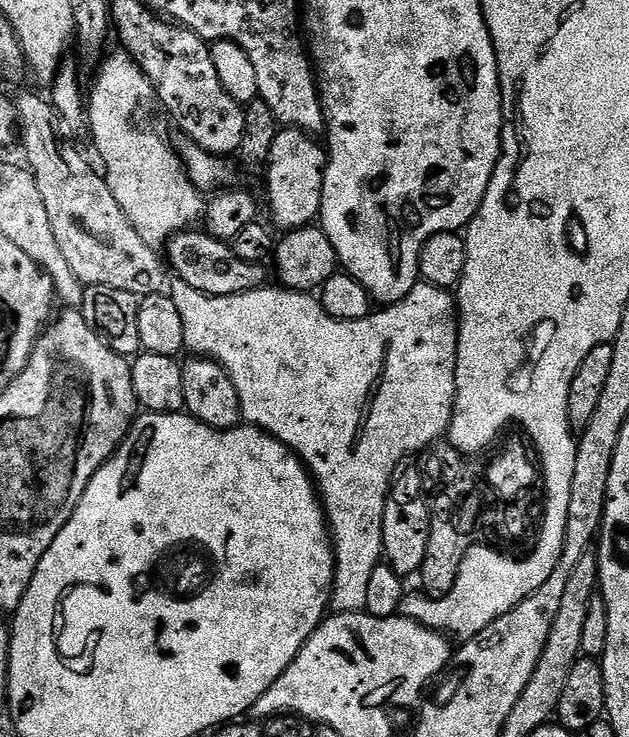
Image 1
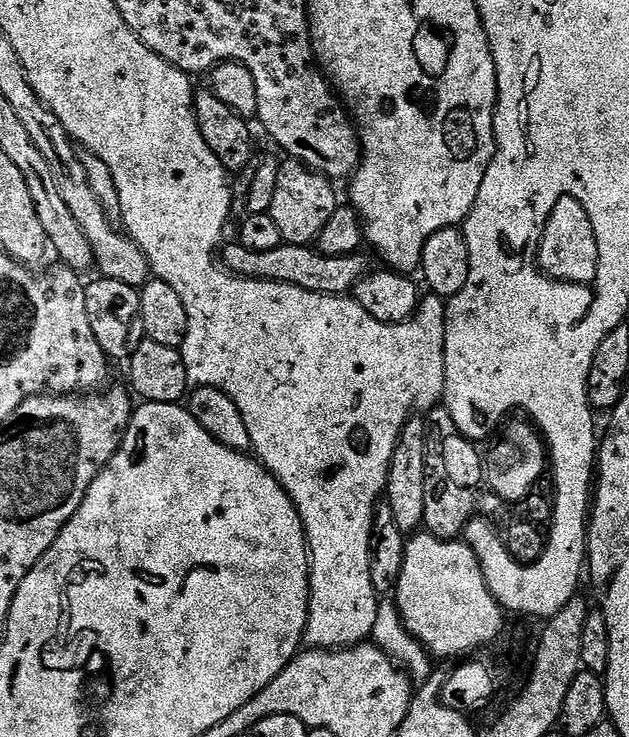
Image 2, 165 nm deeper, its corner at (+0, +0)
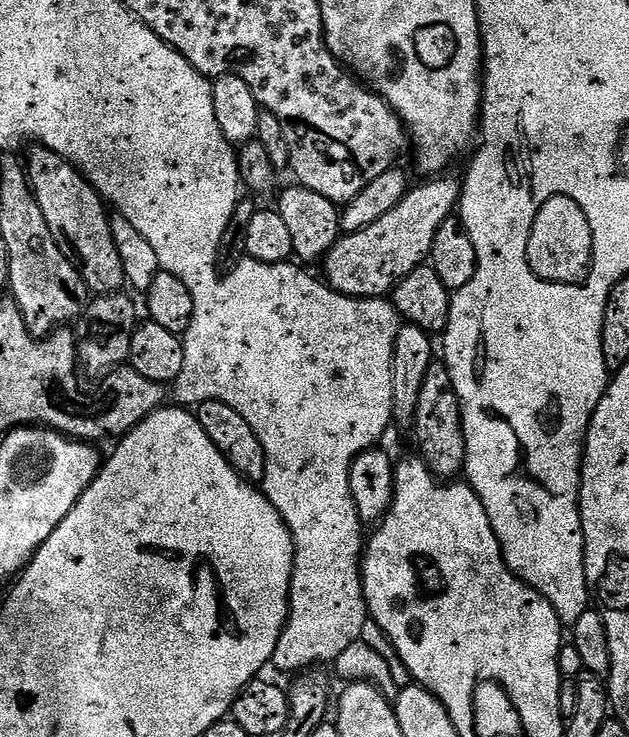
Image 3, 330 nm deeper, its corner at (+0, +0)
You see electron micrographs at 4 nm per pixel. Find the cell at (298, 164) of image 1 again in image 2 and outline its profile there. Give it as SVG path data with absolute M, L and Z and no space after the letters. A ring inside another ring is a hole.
M285 159L278 170L278 186L268 215L274 218L285 244L311 245L330 222L330 214L338 206L333 181L307 168L301 160Z

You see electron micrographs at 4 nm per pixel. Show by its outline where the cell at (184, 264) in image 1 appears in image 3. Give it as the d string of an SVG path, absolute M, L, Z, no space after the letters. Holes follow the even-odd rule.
M428 178L425 184L413 187L390 210L390 214L382 214L374 226L366 226L366 230L361 232L350 232L341 235L335 246L328 251L328 255L322 261L324 267L323 275L327 283L336 292L343 296L355 296L358 300L375 300L384 298L391 293L402 278L406 278L416 268L421 267L431 257L432 247L434 246L434 234L438 234L438 226L446 222L457 211L460 198L460 188L452 180L440 180L444 178Z

